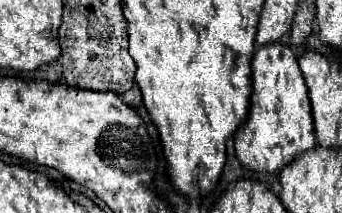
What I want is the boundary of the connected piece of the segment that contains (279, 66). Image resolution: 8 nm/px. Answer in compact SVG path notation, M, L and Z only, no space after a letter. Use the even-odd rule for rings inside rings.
M282 42L268 44L266 48L262 46L254 54L250 114L248 120L238 128L234 146L240 164L260 174L278 174L302 152L308 152L316 146L308 88L294 52Z

